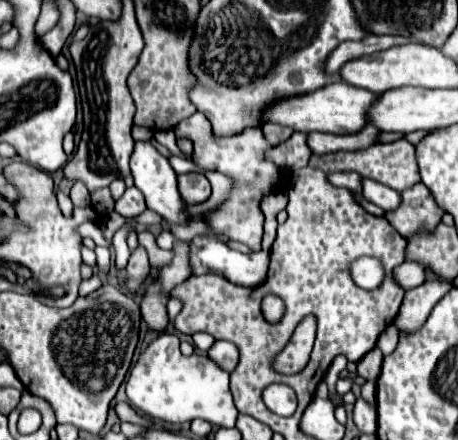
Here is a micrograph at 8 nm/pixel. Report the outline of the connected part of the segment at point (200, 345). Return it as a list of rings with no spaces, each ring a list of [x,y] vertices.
[[[197,332],[197,334],[193,336],[193,342],[195,342],[197,350],[201,350],[201,352],[207,352],[207,350],[213,346],[215,338],[213,338],[211,334],[205,334],[205,332]]]

